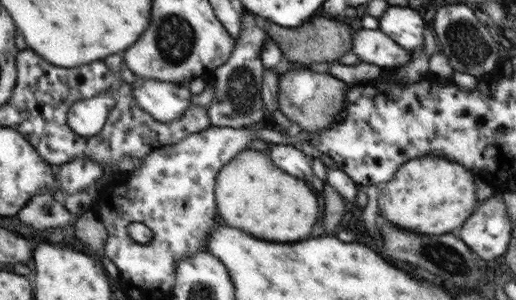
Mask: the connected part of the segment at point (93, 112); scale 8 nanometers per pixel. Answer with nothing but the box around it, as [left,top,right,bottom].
[70,93,115,136]

